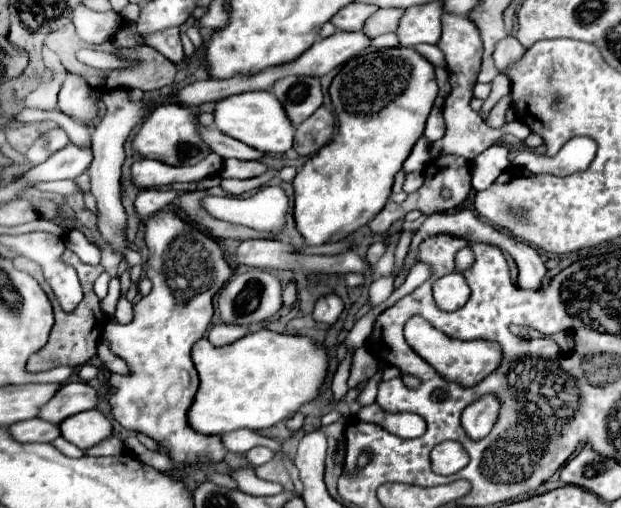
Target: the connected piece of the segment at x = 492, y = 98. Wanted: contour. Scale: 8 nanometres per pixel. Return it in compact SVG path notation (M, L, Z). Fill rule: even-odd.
M497 75L495 81L491 83L491 87L493 87L493 89L491 89L491 95L489 95L489 99L483 103L483 109L481 109L481 117L483 117L483 119L487 119L487 115L489 115L491 109L497 105L497 101L511 91L511 85L509 85L509 81L507 81L505 75Z

